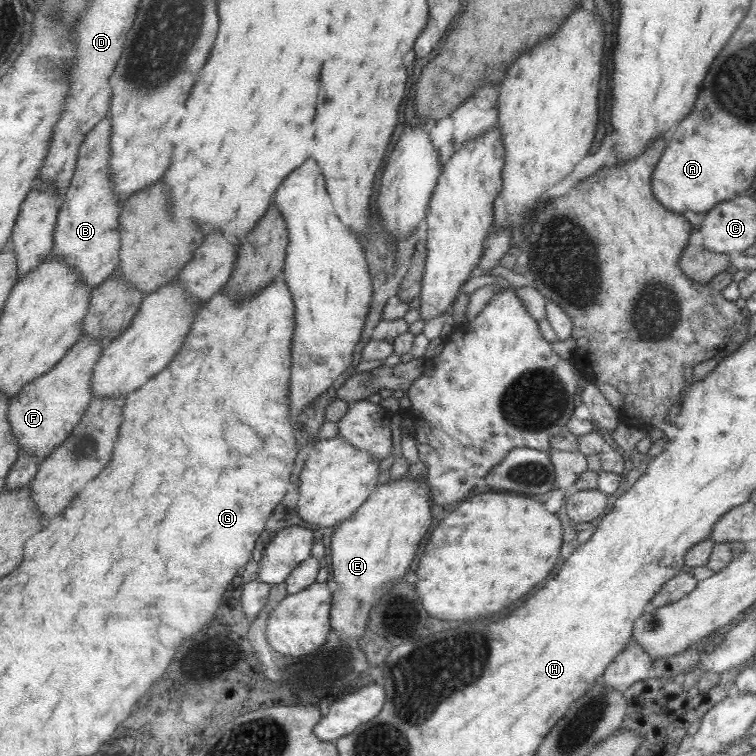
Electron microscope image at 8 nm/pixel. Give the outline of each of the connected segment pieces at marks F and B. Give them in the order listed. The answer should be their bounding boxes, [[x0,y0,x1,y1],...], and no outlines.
[[8,335,106,462],[52,116,123,288]]

